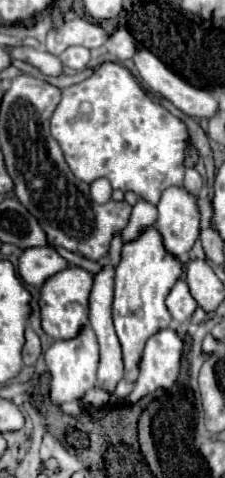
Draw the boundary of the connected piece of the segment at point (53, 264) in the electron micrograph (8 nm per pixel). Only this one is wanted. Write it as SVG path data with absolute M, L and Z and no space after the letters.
M49 246L27 248L19 256L19 276L31 286L41 286L49 276L63 270L67 262Z

